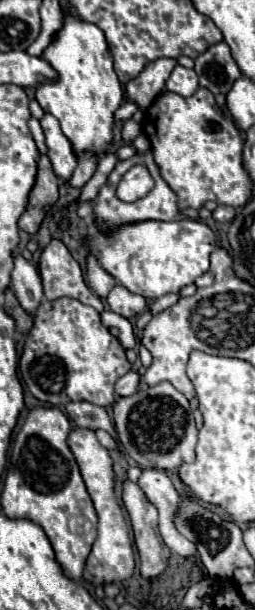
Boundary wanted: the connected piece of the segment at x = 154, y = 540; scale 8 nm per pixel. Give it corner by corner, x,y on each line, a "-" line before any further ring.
123,481
123,503
135,533
135,545
141,557
141,575
157,577
167,567
167,547
157,529
157,509
147,501
145,493
135,481

